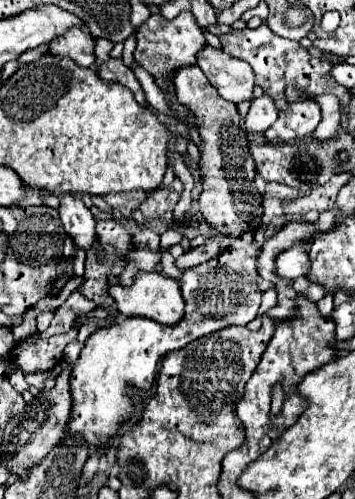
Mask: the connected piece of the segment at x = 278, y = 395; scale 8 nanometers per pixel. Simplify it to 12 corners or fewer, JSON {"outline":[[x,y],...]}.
{"outline":[[278,383],[272,389],[270,417],[282,409],[286,393]]}

